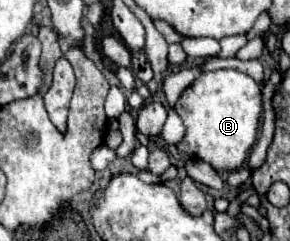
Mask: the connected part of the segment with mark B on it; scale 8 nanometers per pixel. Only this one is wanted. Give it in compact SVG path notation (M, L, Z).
M236 69L206 71L182 93L176 111L186 125L186 137L178 143L178 151L188 157L200 157L216 171L234 171L244 165L256 143L262 91L252 77Z

